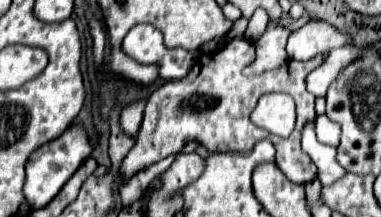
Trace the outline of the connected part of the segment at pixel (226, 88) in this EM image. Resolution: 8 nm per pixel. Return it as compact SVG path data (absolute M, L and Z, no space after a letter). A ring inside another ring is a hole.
M246 37L232 39L226 47L204 53L190 73L180 81L168 81L160 89L152 93L146 103L144 121L136 135L136 143L130 153L120 163L120 181L126 185L138 171L158 163L168 155L180 153L188 141L202 143L210 153L248 153L258 139L270 139L276 147L276 163L280 171L294 183L308 183L316 179L316 165L312 159L300 149L300 131L308 119L314 119L314 95L306 91L304 79L316 69L324 57L316 57L316 61L290 61L280 69L266 71L262 75L244 75L244 67L254 59L254 49ZM282 91L288 93L296 101L296 129L288 139L280 139L278 135L268 135L268 131L260 131L252 121L250 113L258 103L260 95Z

